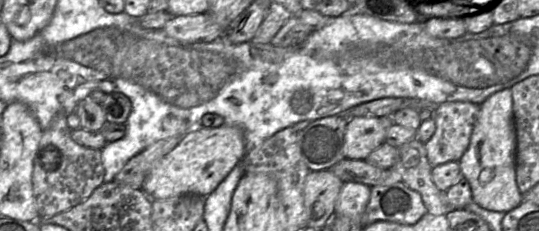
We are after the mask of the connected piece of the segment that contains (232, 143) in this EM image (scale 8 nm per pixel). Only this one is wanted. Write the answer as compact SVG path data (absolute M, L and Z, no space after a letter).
M227 124L217 128L196 127L184 135L180 143L150 171L141 190L151 200L186 194L208 196L245 155L245 138L241 128Z

